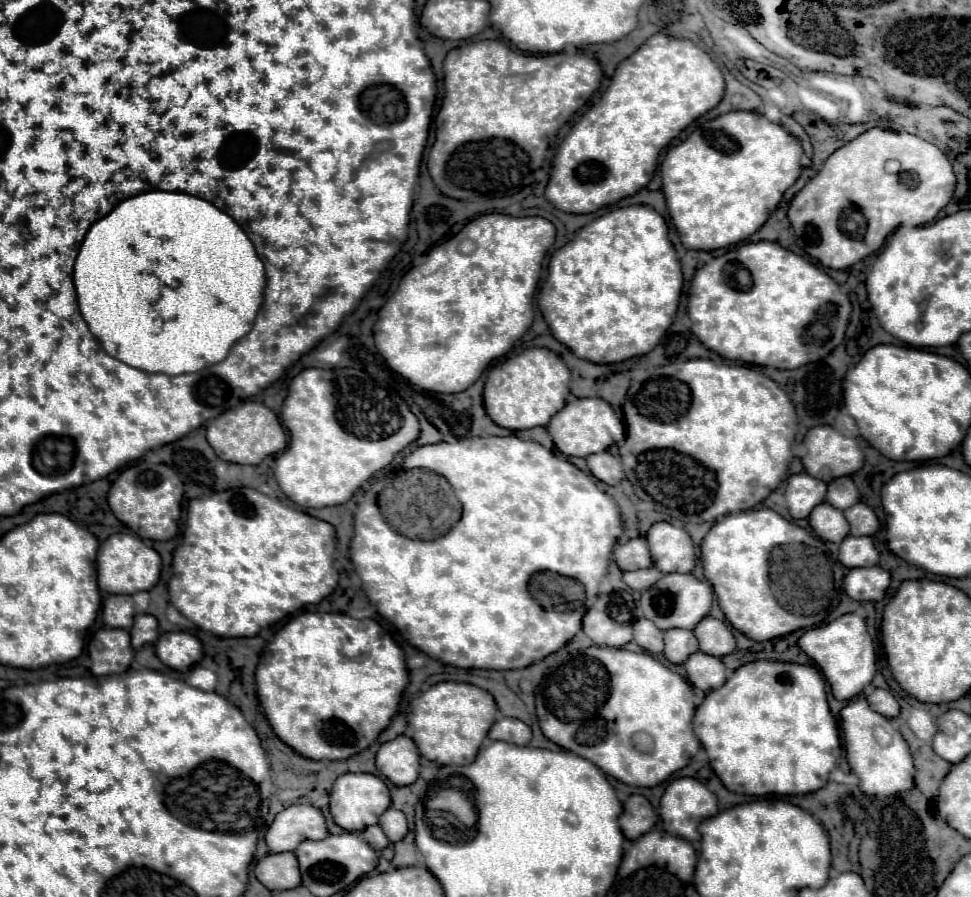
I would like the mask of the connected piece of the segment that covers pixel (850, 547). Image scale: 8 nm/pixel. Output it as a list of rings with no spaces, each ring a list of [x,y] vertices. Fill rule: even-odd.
[[[846,536],[840,544],[838,560],[846,568],[858,568],[858,566],[876,566],[878,564],[878,552],[868,536]]]

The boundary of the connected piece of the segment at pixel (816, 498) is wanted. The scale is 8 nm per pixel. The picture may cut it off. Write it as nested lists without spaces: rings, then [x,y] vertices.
[[[802,472],[788,478],[786,502],[792,518],[808,518],[810,512],[826,498],[826,482]]]

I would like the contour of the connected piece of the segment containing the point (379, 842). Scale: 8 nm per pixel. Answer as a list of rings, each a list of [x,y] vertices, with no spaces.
[[[380,826],[364,828],[364,830],[362,830],[362,838],[364,838],[376,852],[380,852],[384,846],[388,846],[388,838],[386,838],[386,834],[382,832]]]

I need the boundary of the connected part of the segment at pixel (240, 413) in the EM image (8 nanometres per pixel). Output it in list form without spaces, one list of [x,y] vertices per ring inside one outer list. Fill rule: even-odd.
[[[246,400],[240,406],[210,420],[206,424],[206,438],[222,460],[236,464],[260,464],[266,456],[286,448],[286,434],[278,416],[256,400]]]

